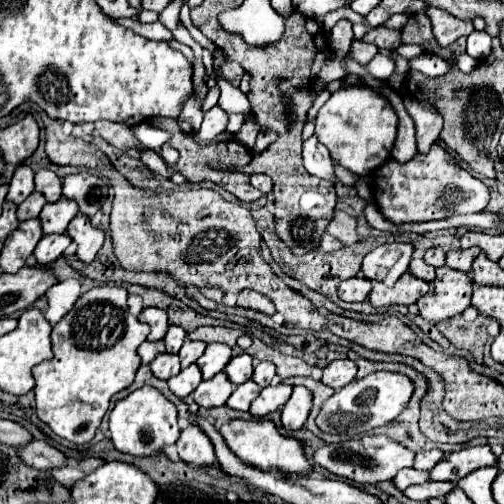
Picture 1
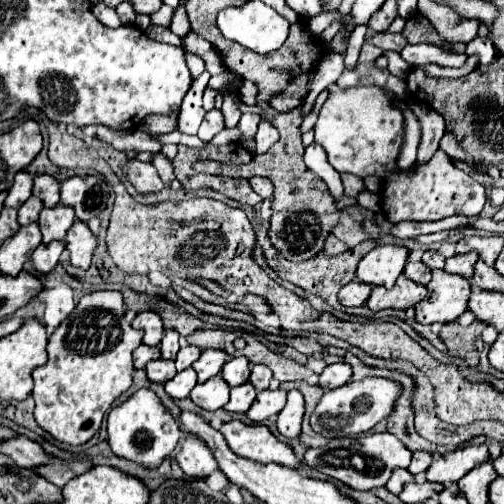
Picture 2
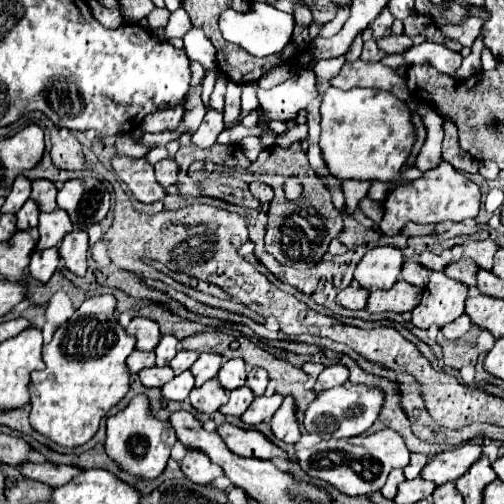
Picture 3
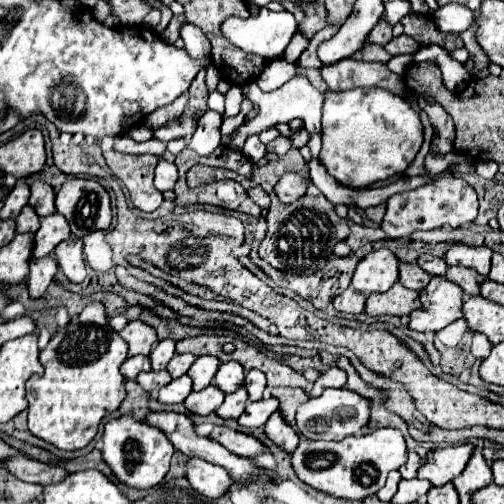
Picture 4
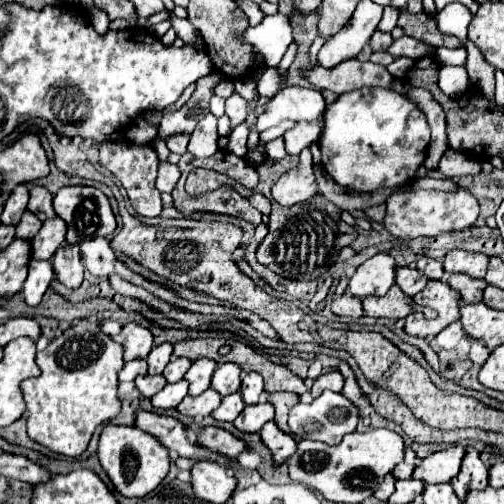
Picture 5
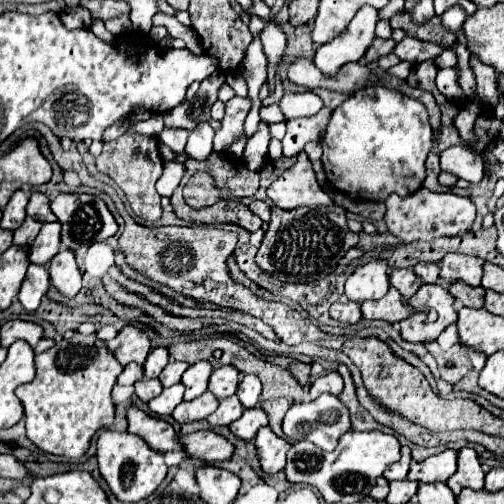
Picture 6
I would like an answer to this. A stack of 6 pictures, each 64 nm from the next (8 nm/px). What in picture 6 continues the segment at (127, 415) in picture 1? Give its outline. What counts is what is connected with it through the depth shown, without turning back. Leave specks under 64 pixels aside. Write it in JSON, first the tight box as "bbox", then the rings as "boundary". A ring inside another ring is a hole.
{"bbox":[96,432,168,502],"boundary":[[[102,432],[98,438],[96,460],[98,460],[100,476],[106,480],[110,492],[120,502],[138,502],[148,498],[166,478],[166,470],[168,470],[160,452],[152,452],[152,448],[144,444],[144,440],[128,432]]]}

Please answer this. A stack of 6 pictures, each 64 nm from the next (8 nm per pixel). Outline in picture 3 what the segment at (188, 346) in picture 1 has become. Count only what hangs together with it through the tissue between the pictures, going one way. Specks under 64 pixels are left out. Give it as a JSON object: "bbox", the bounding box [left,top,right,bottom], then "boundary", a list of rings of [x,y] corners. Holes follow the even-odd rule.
{"bbox":[170,350,198,374],"boundary":[[[180,350],[174,358],[172,358],[172,362],[170,362],[170,368],[174,370],[174,374],[180,374],[180,372],[184,372],[184,370],[188,370],[194,362],[196,362],[196,358],[198,358],[198,354],[196,352],[188,352],[188,350]]]}

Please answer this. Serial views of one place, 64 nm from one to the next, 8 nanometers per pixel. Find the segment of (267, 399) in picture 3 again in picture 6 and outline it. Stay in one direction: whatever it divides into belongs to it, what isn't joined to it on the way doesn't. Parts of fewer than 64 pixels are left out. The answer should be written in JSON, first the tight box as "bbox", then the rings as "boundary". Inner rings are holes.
{"bbox":[230,408,268,440],"boundary":[[[250,408],[250,410],[244,410],[244,414],[230,424],[230,432],[242,440],[254,440],[256,432],[262,426],[268,426],[266,412],[262,408]]]}

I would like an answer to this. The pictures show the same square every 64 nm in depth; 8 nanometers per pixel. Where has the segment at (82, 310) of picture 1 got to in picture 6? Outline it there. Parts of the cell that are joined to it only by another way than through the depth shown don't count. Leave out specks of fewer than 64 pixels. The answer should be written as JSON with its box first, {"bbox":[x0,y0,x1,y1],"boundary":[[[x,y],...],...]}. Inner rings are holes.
{"bbox":[16,332,122,458],"boundary":[[[74,332],[70,340],[62,340],[48,352],[38,354],[36,378],[16,388],[16,396],[24,406],[28,438],[48,454],[66,458],[84,456],[92,436],[114,420],[110,392],[120,372],[122,366],[116,364],[116,358],[96,334],[84,336]]]}

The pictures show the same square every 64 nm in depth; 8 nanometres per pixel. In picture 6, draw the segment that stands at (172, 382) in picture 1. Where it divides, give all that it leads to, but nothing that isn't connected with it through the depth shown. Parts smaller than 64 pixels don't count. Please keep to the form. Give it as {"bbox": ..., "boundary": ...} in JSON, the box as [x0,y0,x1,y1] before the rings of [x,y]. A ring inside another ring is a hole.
{"bbox":[148,384,184,416],"boundary":[[[174,384],[172,388],[166,388],[160,396],[150,400],[148,408],[156,416],[170,416],[172,410],[182,402],[182,396],[184,396],[184,386],[182,384]]]}

